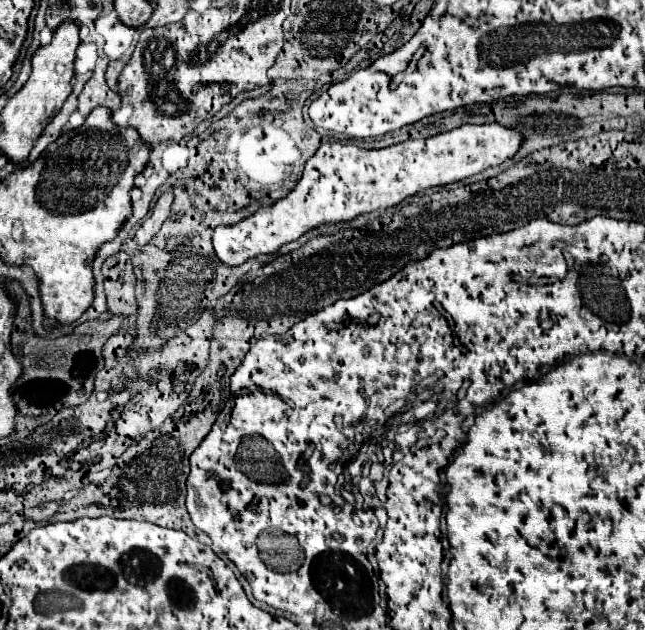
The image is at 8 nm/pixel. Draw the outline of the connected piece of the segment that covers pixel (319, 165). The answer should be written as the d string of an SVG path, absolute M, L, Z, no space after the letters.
M501 123L461 125L427 139L409 139L385 149L359 149L357 145L327 143L305 163L299 183L269 207L259 207L253 215L235 225L221 225L213 231L215 255L221 263L237 267L261 253L275 253L281 245L297 241L303 233L319 225L353 221L357 215L395 207L403 199L431 187L457 183L511 159L523 145L517 129Z

